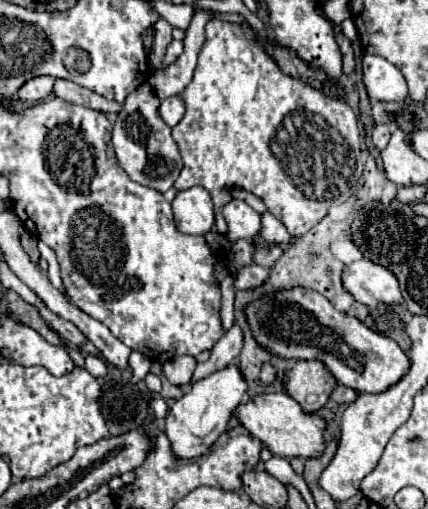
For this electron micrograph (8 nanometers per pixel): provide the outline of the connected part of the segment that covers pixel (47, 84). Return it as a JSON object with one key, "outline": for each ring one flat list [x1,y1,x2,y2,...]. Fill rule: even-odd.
{"outline":[[37,76,37,78,31,78,31,80,27,80,19,88,17,94,19,94,21,100,39,102,39,100,45,100,53,92,53,82,55,82,53,76]]}

